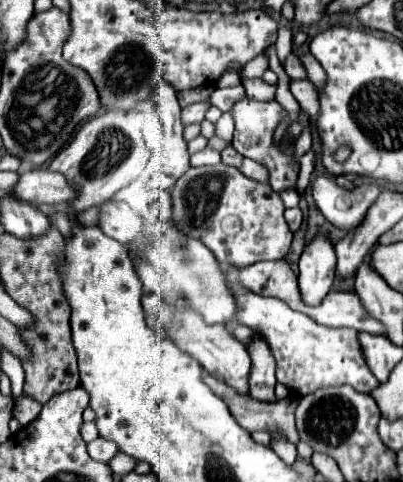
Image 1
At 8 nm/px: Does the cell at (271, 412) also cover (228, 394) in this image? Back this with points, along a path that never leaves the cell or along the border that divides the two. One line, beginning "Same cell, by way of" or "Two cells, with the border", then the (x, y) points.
Same cell, by way of (248, 405)

